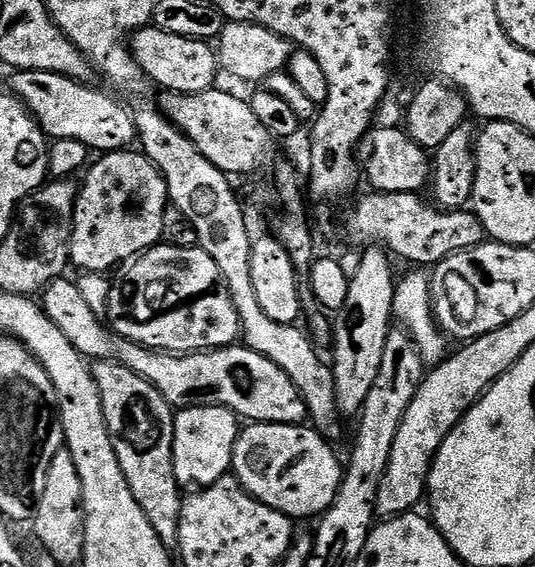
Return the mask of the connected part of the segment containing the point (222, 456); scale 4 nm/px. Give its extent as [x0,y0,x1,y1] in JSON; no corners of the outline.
[173,404,239,490]

